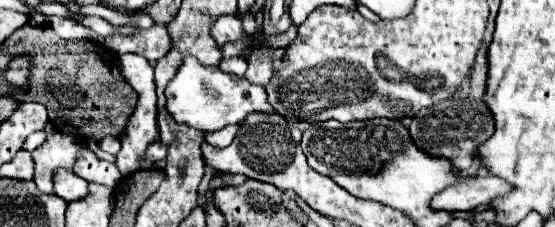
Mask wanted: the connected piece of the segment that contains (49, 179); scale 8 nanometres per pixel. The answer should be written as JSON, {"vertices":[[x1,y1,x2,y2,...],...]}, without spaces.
{"vertices":[[62,132,50,136,40,148,36,148,32,156,36,164,34,182,38,190,46,194,54,194,54,172,58,168,66,168,72,172,74,160,78,160,80,150,82,150,80,138]]}

